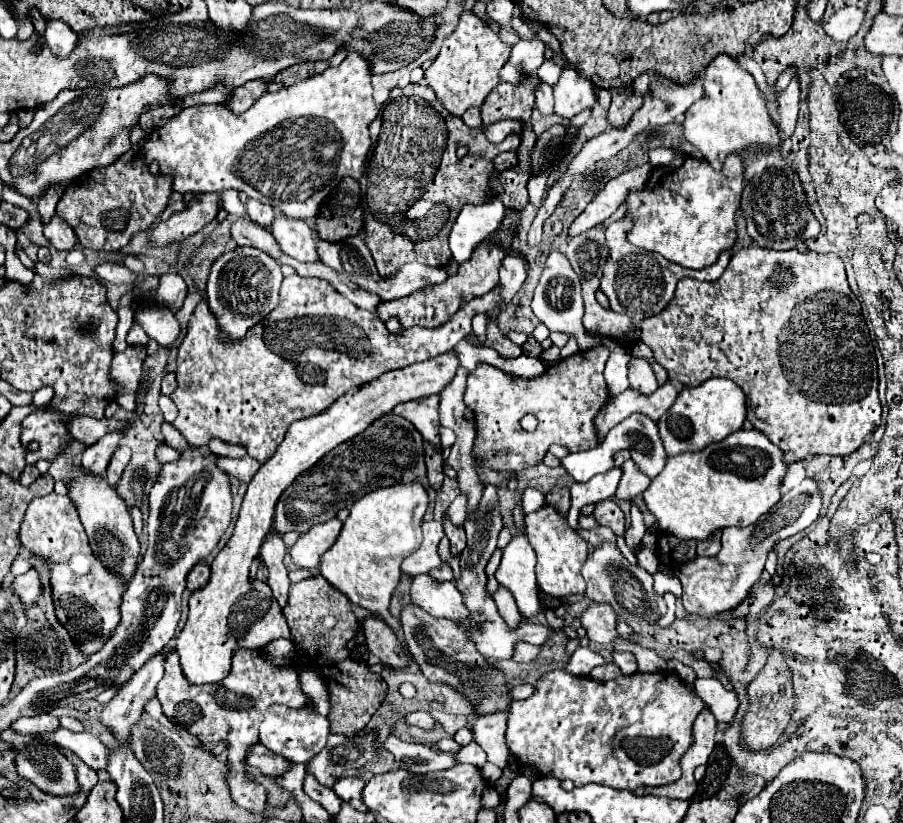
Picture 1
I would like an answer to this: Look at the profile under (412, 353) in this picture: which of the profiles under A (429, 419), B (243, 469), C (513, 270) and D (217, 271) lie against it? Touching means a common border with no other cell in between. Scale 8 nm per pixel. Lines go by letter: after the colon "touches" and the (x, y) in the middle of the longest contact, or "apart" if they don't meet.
A: apart
B: touches (254, 458)
C: touches (501, 296)
D: touches (248, 328)

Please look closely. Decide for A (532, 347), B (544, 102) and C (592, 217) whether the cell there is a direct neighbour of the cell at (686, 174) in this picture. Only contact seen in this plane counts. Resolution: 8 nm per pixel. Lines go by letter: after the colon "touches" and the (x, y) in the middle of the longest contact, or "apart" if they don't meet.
A: apart
B: apart
C: touches (641, 187)

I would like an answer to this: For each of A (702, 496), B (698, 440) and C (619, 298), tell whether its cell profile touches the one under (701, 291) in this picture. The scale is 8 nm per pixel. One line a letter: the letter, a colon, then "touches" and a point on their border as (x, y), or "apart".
A: touches (773, 443)
B: touches (731, 380)
C: touches (683, 279)

